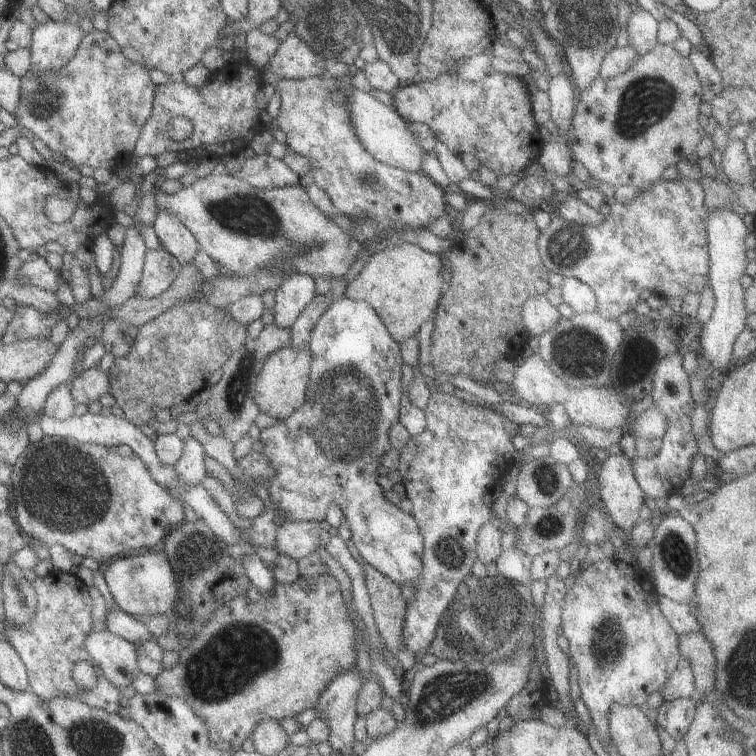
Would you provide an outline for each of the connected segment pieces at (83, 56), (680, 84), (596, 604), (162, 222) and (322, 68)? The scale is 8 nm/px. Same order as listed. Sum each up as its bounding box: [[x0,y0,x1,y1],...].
[[13,29,157,173],[568,44,706,189],[559,557,682,747],[152,212,201,266],[267,32,329,80]]

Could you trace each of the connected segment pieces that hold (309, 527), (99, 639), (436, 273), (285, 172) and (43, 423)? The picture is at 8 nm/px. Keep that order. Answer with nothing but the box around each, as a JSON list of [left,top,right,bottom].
[[275,521,330,560],[84,629,140,686],[345,240,445,344],[235,153,300,189],[33,413,178,489]]

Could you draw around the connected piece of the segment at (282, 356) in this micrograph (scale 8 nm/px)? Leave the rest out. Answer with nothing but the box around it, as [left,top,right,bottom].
[254,348,312,421]

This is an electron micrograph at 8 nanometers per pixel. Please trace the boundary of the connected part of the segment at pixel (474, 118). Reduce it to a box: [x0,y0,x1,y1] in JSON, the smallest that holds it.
[392,72,545,176]

